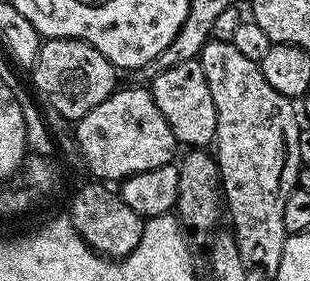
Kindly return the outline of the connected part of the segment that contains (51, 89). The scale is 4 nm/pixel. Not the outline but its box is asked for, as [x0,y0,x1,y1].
[29,38,117,122]

